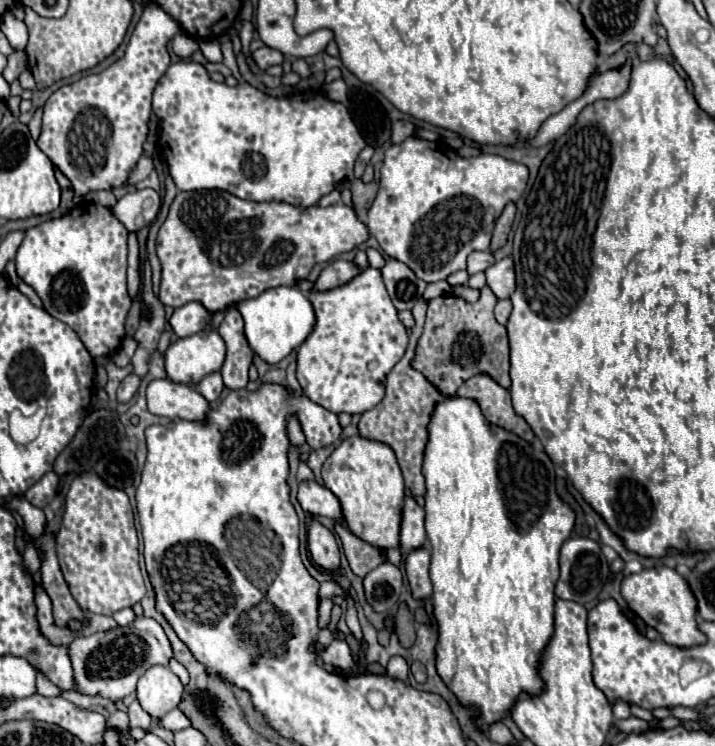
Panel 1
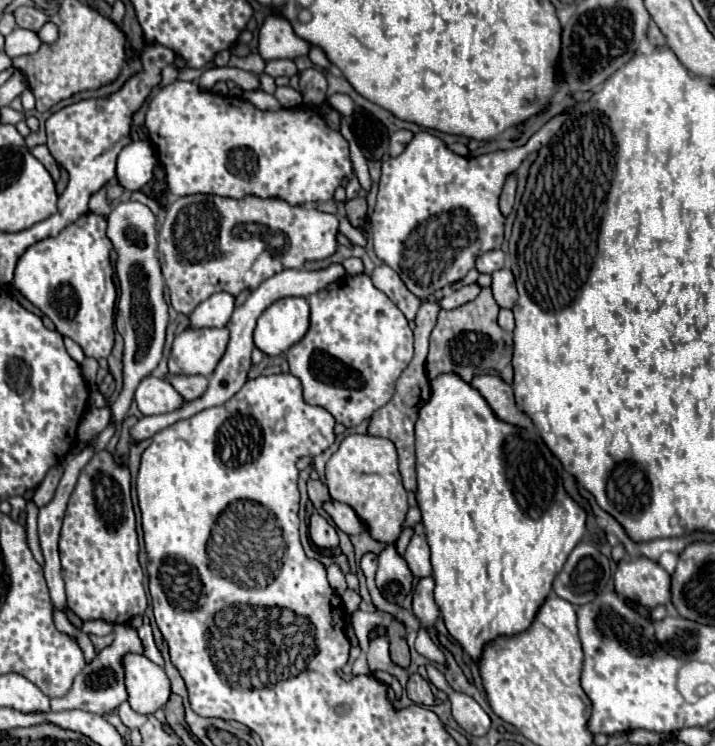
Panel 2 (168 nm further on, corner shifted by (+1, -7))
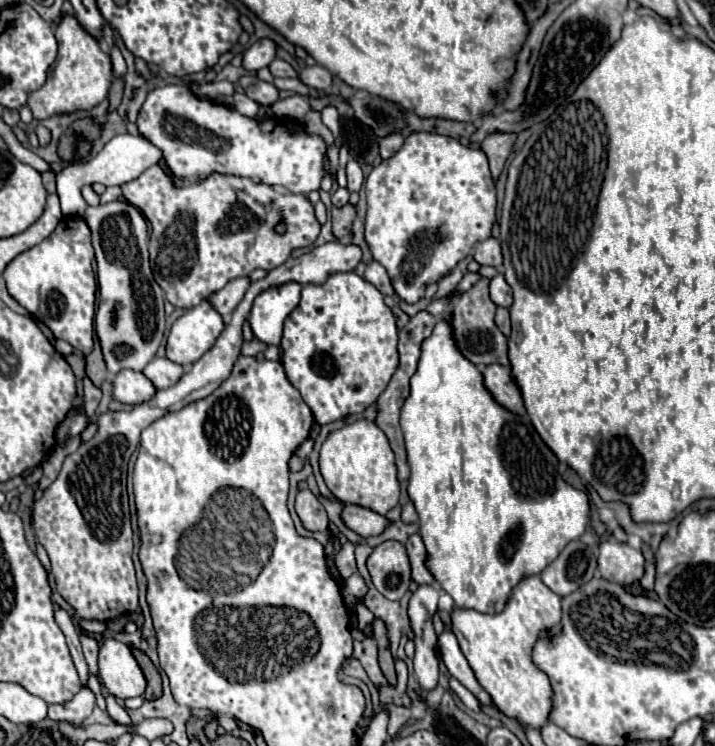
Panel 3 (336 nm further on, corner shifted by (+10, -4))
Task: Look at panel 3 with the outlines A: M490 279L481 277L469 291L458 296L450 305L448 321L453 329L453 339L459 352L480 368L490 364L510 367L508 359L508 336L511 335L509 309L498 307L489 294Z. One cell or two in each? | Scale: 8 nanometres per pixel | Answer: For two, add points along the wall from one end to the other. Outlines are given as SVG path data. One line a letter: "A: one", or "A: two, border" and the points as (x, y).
A: two, border (498, 307), (495, 310), (493, 321), (507, 337)

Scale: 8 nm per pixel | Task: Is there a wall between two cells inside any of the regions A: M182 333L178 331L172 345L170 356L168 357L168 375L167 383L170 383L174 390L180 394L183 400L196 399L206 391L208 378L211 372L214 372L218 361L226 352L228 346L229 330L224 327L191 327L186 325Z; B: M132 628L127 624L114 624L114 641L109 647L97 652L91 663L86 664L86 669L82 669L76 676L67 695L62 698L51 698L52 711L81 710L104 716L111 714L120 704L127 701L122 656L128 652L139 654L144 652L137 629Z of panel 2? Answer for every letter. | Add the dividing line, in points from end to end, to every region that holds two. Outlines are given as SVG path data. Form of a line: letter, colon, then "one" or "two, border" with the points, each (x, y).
A: two, border (169, 373), (202, 374), (206, 377)
B: one

